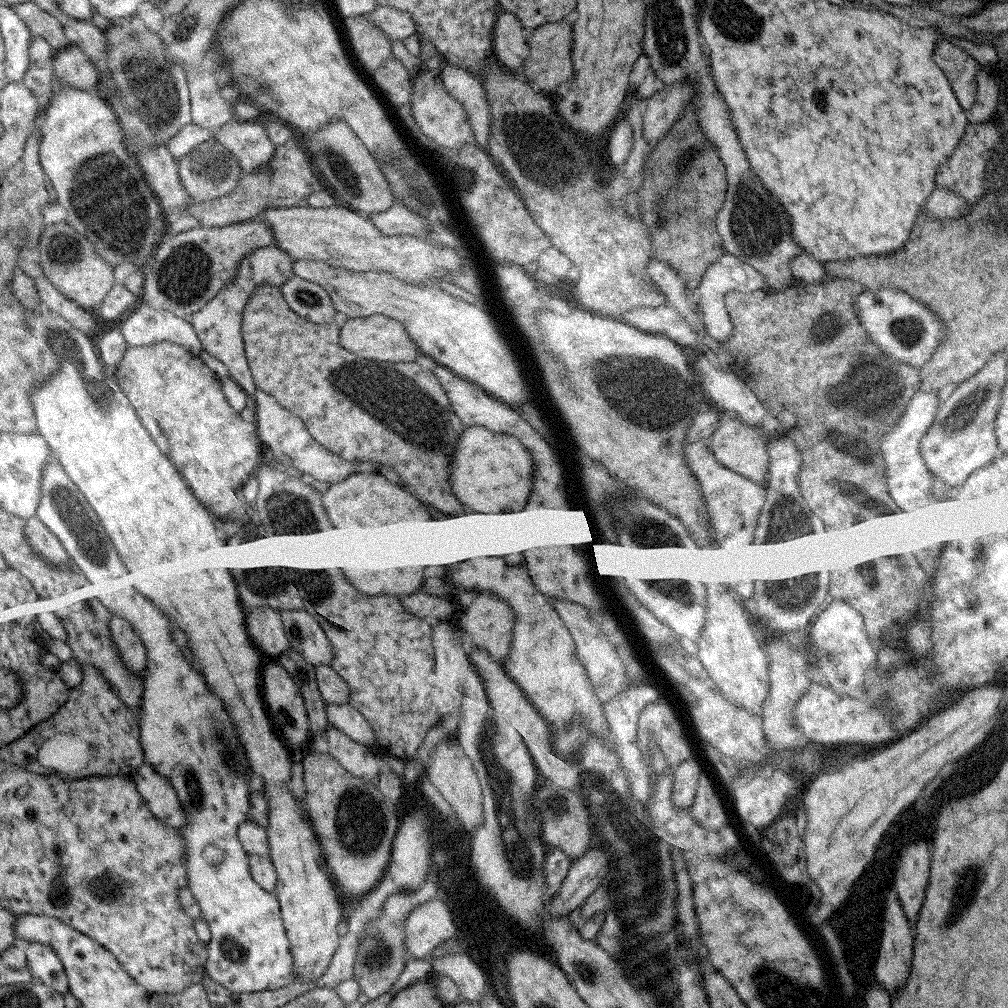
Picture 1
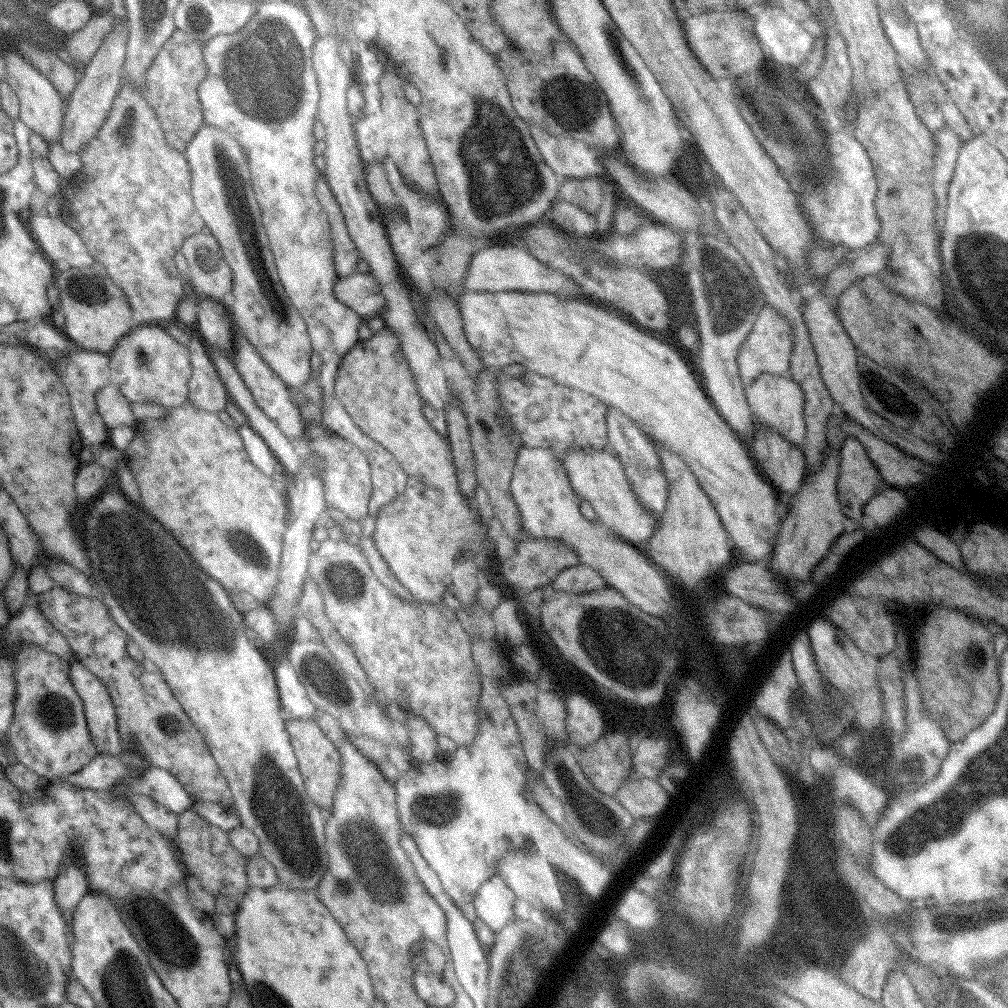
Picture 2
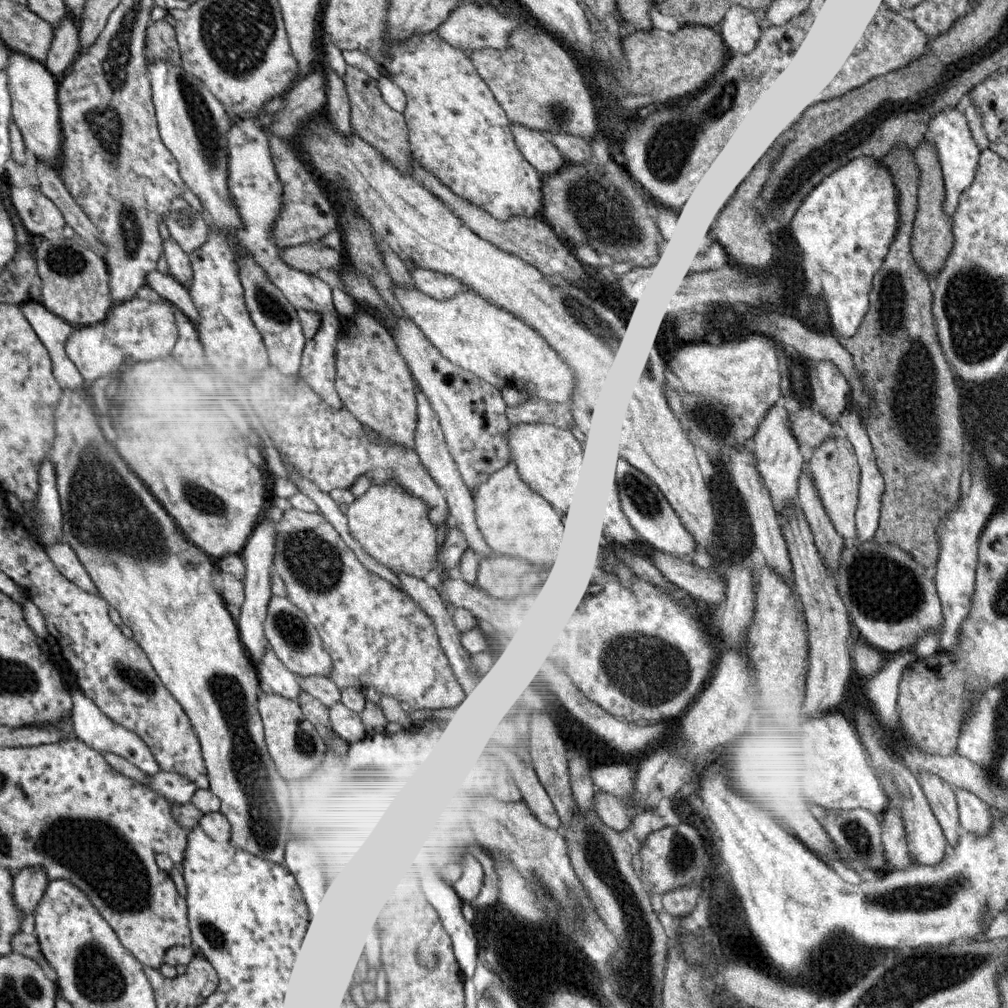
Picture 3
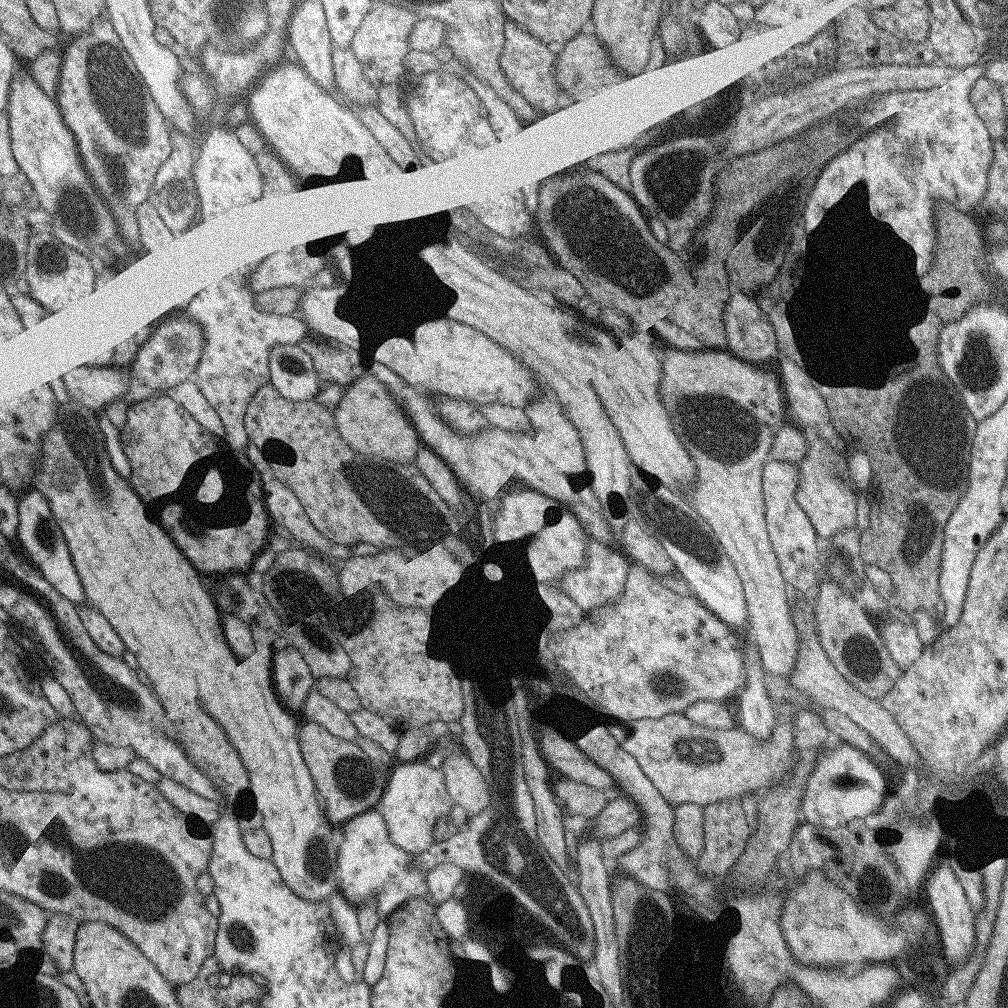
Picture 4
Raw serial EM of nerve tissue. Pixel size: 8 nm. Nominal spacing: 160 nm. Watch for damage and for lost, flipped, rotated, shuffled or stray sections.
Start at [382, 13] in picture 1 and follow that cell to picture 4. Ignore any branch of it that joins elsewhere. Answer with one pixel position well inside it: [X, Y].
[429, 34]

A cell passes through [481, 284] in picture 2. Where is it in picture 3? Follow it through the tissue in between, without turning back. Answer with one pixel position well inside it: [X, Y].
[440, 287]

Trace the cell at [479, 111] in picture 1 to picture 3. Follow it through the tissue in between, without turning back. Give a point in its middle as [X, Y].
[544, 158]

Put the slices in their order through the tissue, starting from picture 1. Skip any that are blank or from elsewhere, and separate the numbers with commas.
1, 4, 3, 2

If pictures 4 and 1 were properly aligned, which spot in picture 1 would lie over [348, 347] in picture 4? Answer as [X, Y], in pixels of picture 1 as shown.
[357, 268]

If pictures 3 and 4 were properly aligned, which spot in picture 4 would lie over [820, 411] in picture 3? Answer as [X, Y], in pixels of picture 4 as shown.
[834, 428]

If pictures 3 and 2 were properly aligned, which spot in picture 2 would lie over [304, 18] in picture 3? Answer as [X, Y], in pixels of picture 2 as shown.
[329, 50]

